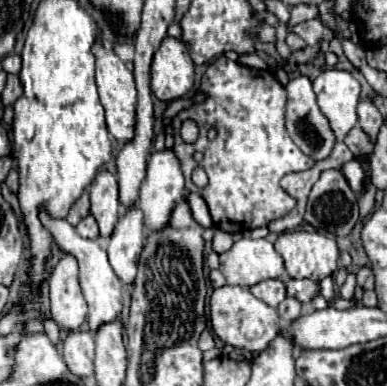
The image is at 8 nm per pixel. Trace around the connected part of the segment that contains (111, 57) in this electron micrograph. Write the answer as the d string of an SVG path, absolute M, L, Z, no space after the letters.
M101 41L93 43L91 53L95 55L95 71L97 71L97 87L99 87L99 99L105 109L107 117L107 129L109 133L121 141L127 143L133 137L133 127L135 127L135 107L137 107L137 89L135 89L135 79L133 73L127 71L125 63L115 55L113 49L105 47Z

